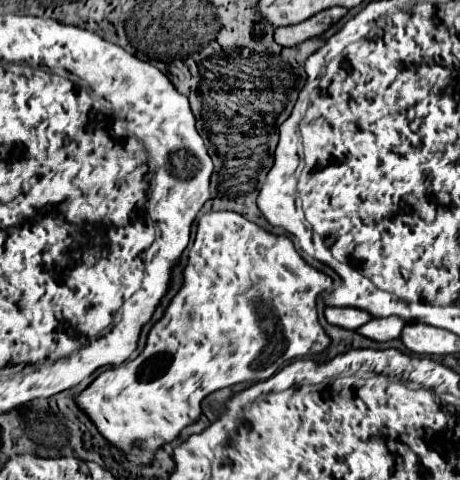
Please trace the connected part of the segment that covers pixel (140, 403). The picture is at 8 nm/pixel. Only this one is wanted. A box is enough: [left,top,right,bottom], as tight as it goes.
[75,212,333,464]

